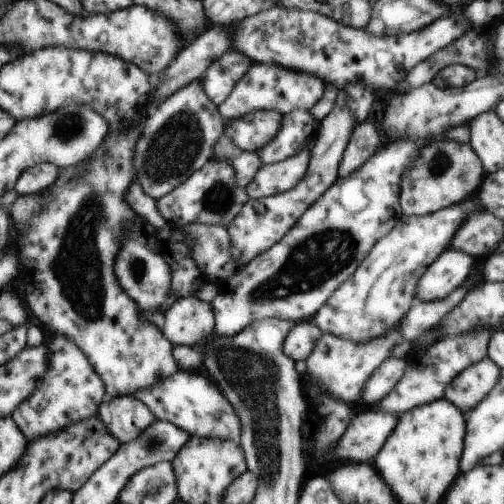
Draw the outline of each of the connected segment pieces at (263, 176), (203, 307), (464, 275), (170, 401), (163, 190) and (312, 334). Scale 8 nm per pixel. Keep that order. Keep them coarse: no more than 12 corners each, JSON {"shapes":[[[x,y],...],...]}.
{"shapes":[[[302,149],[263,164],[245,188],[250,199],[294,188],[309,167]],[[192,295],[164,314],[174,347],[199,345],[216,326],[211,304]],[[445,250],[418,281],[417,302],[454,292],[477,261]],[[178,370],[136,391],[192,437],[240,442],[240,420],[207,374]],[[196,79],[150,110],[133,158],[156,200],[212,160],[217,105]],[[312,319],[286,335],[283,351],[294,362],[306,360],[323,334]]]}

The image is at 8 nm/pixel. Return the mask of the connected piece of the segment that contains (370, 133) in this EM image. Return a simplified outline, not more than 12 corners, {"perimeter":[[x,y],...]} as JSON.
{"perimeter":[[360,124],[340,162],[340,178],[356,172],[378,148],[380,132]]}

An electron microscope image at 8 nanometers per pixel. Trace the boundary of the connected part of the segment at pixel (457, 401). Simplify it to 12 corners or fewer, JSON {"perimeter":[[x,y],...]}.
{"perimeter":[[487,356],[456,375],[443,398],[468,414],[501,368]]}

